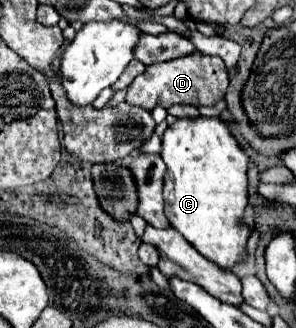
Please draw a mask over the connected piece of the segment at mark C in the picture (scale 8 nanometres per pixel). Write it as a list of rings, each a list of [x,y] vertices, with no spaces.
[[[179,118],[165,130],[161,142],[161,158],[167,164],[163,198],[169,224],[221,270],[233,270],[249,258],[247,240],[253,232],[253,226],[243,222],[249,206],[249,156],[223,118]]]

